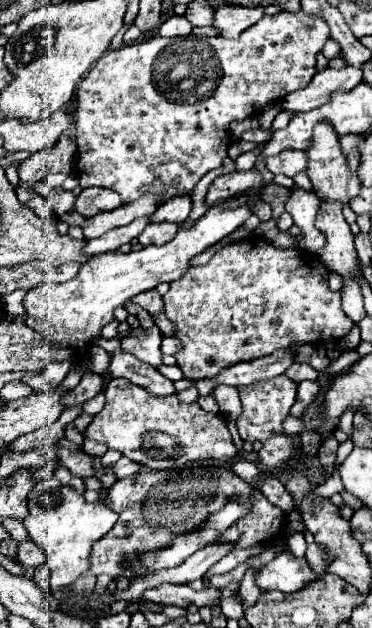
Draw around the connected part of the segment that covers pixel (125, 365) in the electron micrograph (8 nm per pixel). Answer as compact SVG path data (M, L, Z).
M96 337L94 339L96 345L104 347L108 353L114 355L108 371L112 377L124 377L140 387L144 387L146 391L150 391L154 397L166 397L176 393L174 383L170 379L166 379L160 371L156 371L154 367L138 361L134 355L128 355L120 349L120 341L118 339L102 339Z

